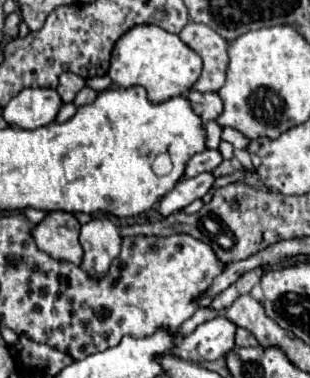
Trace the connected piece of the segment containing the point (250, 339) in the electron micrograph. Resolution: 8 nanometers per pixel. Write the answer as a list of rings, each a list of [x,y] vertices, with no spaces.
[[[237,327],[237,331],[235,331],[235,345],[237,347],[255,347],[257,339],[247,329]]]

